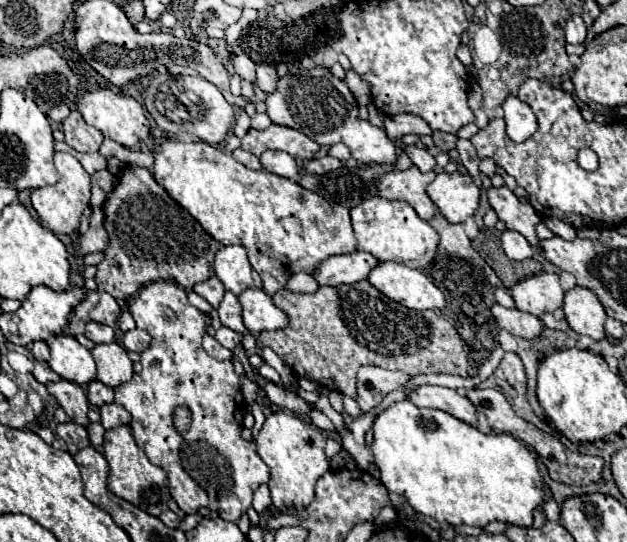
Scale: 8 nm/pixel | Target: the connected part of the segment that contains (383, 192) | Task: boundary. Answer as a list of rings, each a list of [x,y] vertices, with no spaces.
[[[410,167],[406,171],[390,171],[380,177],[378,193],[386,199],[400,199],[410,203],[416,209],[416,213],[428,221],[438,211],[426,193],[426,187],[434,181],[434,177],[434,171],[420,173],[416,167]]]

